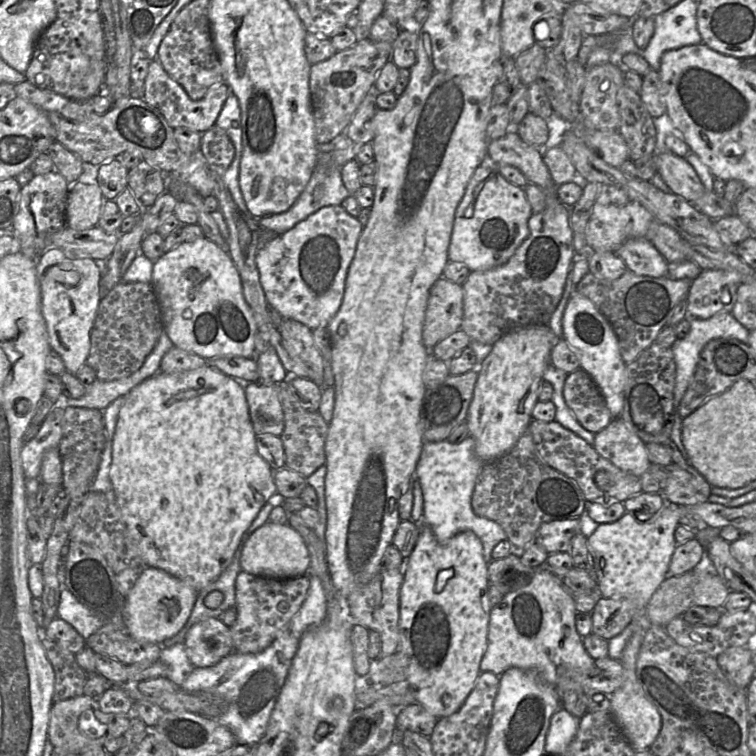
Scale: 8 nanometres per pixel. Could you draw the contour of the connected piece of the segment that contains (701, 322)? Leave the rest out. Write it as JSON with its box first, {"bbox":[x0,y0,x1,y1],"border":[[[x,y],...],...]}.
{"bbox":[670,312,749,461],"border":[[[718,312],[708,319],[698,319],[688,316],[686,313],[686,320],[690,324],[690,329],[686,336],[682,339],[676,339],[670,349],[672,350],[675,365],[676,365],[676,377],[673,396],[673,426],[671,430],[670,439],[676,444],[678,450],[682,456],[689,461],[689,456],[682,442],[682,420],[678,414],[680,401],[684,396],[690,380],[694,374],[699,354],[703,347],[712,339],[716,338],[734,338],[745,344],[748,344],[749,332],[742,324],[740,324],[730,313]]]}

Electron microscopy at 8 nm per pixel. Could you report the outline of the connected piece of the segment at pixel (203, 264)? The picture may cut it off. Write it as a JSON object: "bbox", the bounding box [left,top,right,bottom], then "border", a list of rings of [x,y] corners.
{"bbox":[152,237,258,363],"border":[[[206,237],[196,239],[192,242],[184,241],[174,249],[164,253],[158,260],[154,262],[152,271],[152,285],[161,309],[164,331],[167,333],[174,346],[203,357],[207,360],[207,363],[216,357],[254,358],[254,356],[256,356],[254,341],[255,335],[258,332],[256,321],[251,308],[245,300],[240,274],[227,249],[220,248],[216,243],[212,242]]]}

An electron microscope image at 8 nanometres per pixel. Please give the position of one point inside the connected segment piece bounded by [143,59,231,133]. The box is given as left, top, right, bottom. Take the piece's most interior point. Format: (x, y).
(162, 92)

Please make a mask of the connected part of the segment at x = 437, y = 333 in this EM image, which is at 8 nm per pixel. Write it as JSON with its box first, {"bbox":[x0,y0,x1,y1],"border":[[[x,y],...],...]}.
{"bbox":[422,276,462,350],"border":[[[442,276],[429,290],[422,328],[424,346],[431,350],[438,342],[460,330],[462,319],[462,286]]]}

